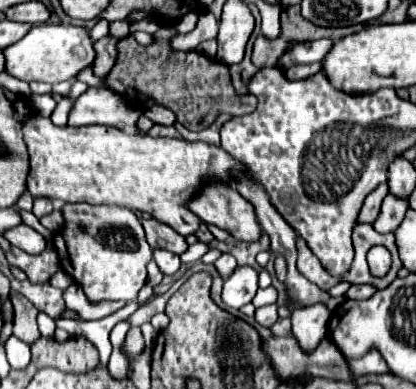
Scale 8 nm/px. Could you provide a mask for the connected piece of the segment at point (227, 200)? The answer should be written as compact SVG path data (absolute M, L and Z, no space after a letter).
M211 183L191 199L189 209L205 223L225 229L237 241L257 241L261 227L255 215L255 207L235 187L223 183Z

